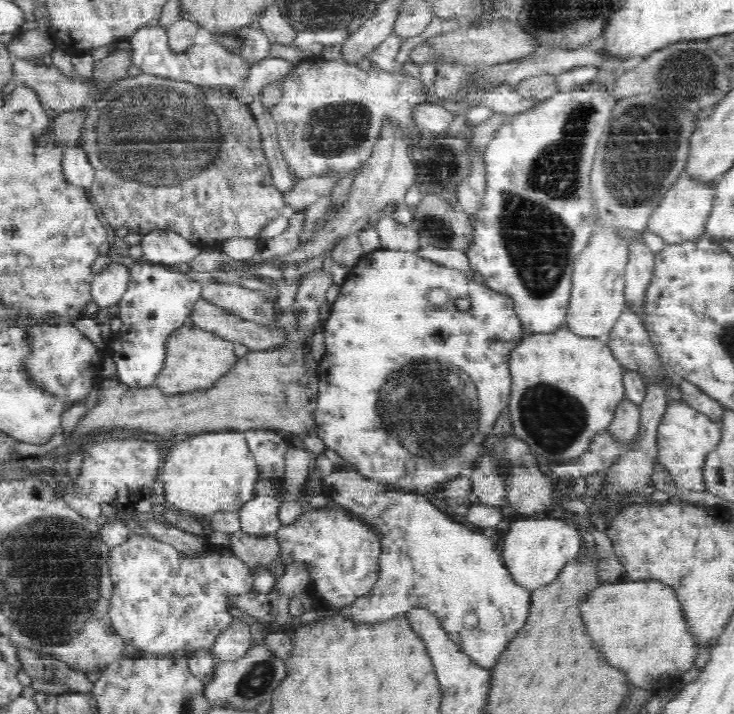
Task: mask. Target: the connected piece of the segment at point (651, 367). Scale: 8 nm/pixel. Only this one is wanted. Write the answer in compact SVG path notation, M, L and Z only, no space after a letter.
M625 301L625 307L618 315L614 326L604 337L608 349L612 352L614 359L620 364L626 373L634 373L642 379L642 383L648 387L662 387L666 395L666 403L685 403L682 395L682 381L667 367L663 359L659 357L655 344L650 339L650 334L643 323L643 315L632 305Z

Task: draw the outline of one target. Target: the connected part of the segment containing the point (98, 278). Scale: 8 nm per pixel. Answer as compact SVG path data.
M111 261L95 275L91 293L99 307L115 305L122 298L130 282L130 269L120 261Z

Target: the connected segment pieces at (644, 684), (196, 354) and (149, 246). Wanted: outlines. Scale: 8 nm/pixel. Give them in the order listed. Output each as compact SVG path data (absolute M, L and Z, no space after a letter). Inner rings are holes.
M628 579L590 588L578 602L586 634L606 664L624 672L636 687L649 688L664 674L681 675L692 668L697 648L687 636L674 591L654 579Z
M187 323L172 332L166 365L156 378L155 385L169 396L210 390L237 368L240 359L234 352L235 345L236 342L220 337L217 332Z
M171 226L152 227L142 233L139 245L143 259L168 266L183 262L189 264L199 254L198 246L194 246Z

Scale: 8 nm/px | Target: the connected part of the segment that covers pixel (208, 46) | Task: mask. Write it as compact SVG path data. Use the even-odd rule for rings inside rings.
M146 25L137 30L129 42L131 46L129 61L140 72L192 84L200 91L235 90L238 84L248 80L250 70L256 63L242 53L230 51L226 45L212 40L200 30L197 32L194 44L184 54L178 54L178 56L170 52L164 28Z

